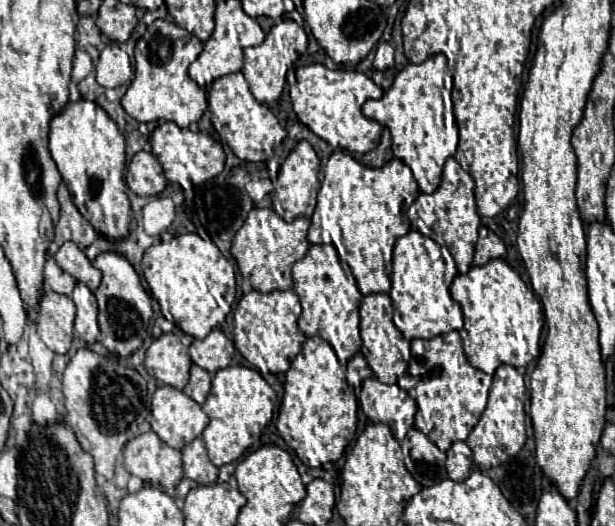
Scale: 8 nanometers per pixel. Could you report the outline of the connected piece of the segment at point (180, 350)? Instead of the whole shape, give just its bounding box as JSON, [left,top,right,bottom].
[144,334,192,390]

